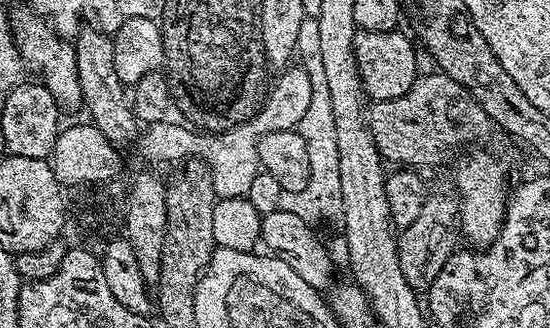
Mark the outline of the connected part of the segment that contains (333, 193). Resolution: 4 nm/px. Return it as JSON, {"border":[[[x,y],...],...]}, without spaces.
{"border":[[[303,20],[301,31],[297,31],[295,52],[298,64],[308,73],[309,82],[312,83],[312,102],[306,108],[297,128],[309,151],[309,183],[305,183],[301,191],[284,193],[279,208],[293,211],[293,215],[301,215],[301,219],[312,223],[331,221],[334,217],[336,220],[343,212],[341,155],[337,151],[337,131],[333,119],[333,105],[329,103],[329,83],[325,79],[325,67],[321,64],[321,34],[317,31],[317,20]]]}

